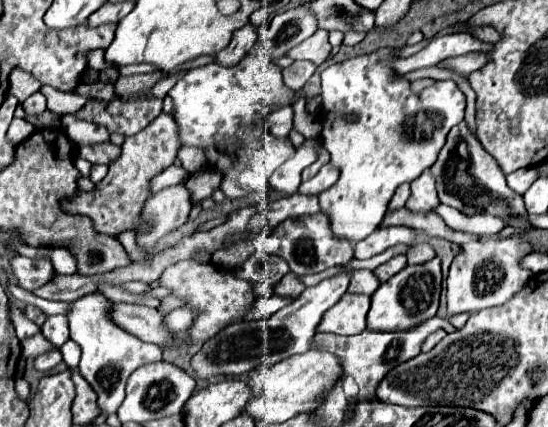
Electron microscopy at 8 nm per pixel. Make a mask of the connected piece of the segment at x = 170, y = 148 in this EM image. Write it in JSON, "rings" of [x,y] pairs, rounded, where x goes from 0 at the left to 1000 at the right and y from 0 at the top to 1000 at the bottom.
{"rings":[[[294,265],[250,316],[228,326],[221,344],[224,354],[217,372],[199,386],[195,415],[177,429],[173,447],[141,447],[137,461],[119,475],[119,494],[133,504],[162,504],[173,522],[173,536],[195,550],[214,550],[228,536],[254,536],[254,504],[272,457],[272,419],[279,419],[319,377],[327,344],[330,340],[323,326],[319,279],[308,265]]]}

